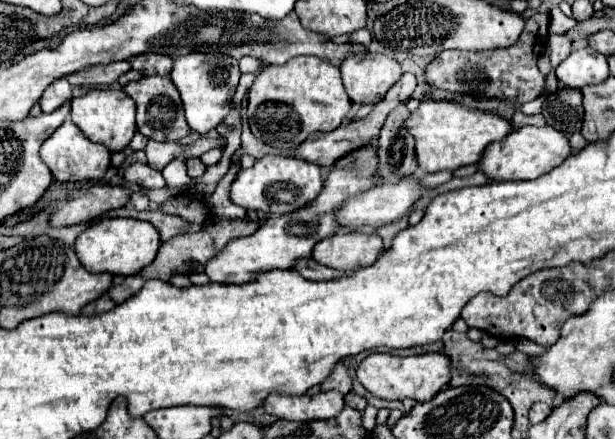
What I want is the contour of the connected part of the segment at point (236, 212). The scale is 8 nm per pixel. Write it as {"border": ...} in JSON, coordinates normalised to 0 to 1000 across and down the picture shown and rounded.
{"border":[[[377,374],[374,387],[367,392],[367,401],[358,405],[358,415],[354,415],[351,437],[345,442],[345,451],[338,456],[341,478],[345,478],[351,492],[374,497],[374,501],[380,501],[380,497],[400,497],[400,478],[390,474],[390,469],[380,469],[380,465],[374,460],[374,451],[371,451],[374,419],[377,419],[380,401],[387,396],[387,387],[390,387],[390,378],[380,378],[380,374]]]}

